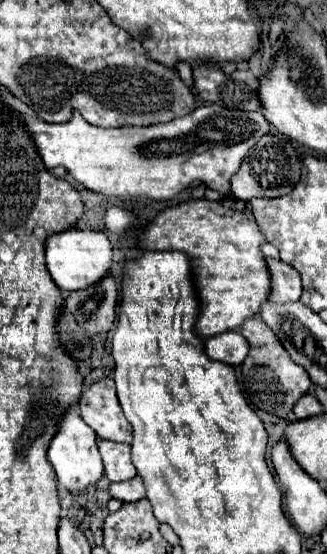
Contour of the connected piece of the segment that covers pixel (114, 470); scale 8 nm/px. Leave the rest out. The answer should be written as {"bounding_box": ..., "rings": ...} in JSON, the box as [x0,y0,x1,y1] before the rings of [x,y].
{"bounding_box":[98,441,136,481],"rings":[[[100,441],[98,449],[104,461],[104,473],[110,481],[128,481],[136,477],[136,469],[130,461],[130,445]]]}

